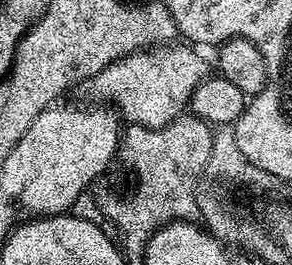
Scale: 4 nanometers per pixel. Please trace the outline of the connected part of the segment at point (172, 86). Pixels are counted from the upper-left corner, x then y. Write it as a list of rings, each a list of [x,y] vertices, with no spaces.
[[[170,42],[144,52],[133,52],[99,70],[99,74],[88,81],[87,88],[93,91],[97,99],[94,101],[112,106],[122,121],[144,128],[162,128],[189,108],[193,92],[206,79],[205,60],[196,51],[200,52],[188,43]]]

